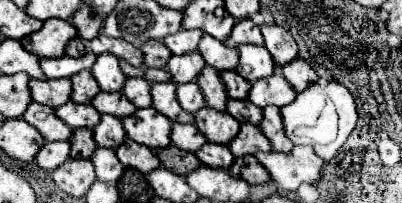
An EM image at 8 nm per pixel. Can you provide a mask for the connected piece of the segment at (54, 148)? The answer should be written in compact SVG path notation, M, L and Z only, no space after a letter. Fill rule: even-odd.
M56 141L56 143L46 143L38 155L36 155L36 163L46 169L46 171L54 171L56 167L60 167L62 163L66 163L70 157L70 143L66 141Z

